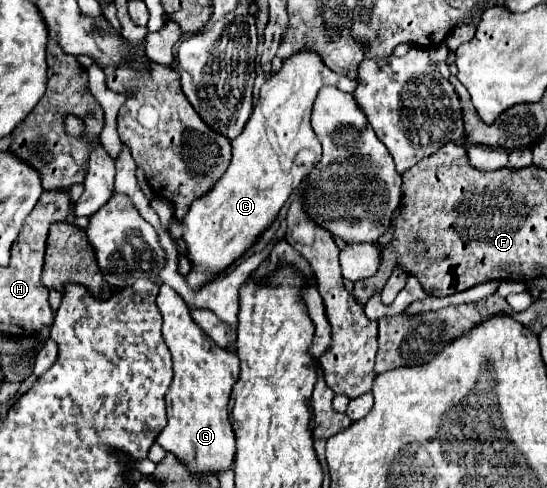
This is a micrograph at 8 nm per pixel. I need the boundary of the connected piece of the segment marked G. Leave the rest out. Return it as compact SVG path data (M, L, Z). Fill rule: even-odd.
M160 286L156 304L162 312L162 336L172 352L174 376L166 392L168 424L156 442L188 464L190 472L220 472L232 466L234 460L234 428L228 418L228 400L238 378L238 356L216 346L202 328L190 318L186 302L170 286Z

